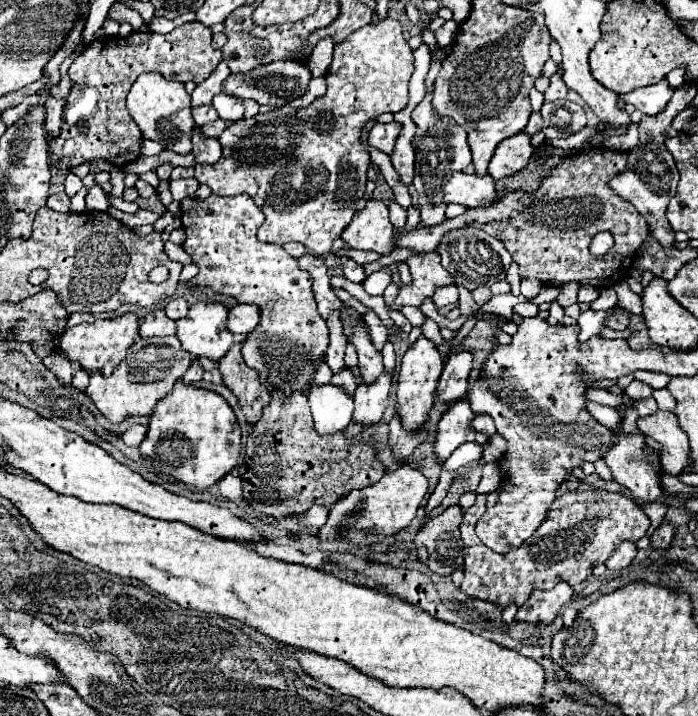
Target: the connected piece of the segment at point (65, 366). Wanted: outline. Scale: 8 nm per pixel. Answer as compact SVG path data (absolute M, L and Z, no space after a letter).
M50 353L48 357L42 359L42 363L46 365L46 369L50 369L54 373L54 377L60 381L62 387L68 387L72 381L72 367L70 361L60 357L60 353Z

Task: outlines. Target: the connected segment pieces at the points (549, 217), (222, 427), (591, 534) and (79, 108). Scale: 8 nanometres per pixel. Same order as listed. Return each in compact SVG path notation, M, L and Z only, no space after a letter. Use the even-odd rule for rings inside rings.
M596 147L594 155L592 151L578 151L574 155L568 155L562 165L558 165L556 169L552 169L552 175L548 175L542 185L538 187L536 193L528 195L528 193L508 193L504 199L496 201L490 207L484 209L468 209L466 213L442 221L438 225L432 227L418 227L402 237L394 237L394 243L398 247L410 247L416 251L436 251L438 245L442 243L444 233L452 231L452 229L460 229L460 227L484 227L488 223L494 221L512 221L516 225L514 231L508 231L508 235L502 235L506 239L502 239L506 243L506 249L514 255L514 261L520 267L520 277L522 279L538 279L542 283L552 283L552 285L566 285L570 281L576 281L580 285L594 285L594 287L612 287L620 281L624 281L630 273L632 261L636 257L636 249L640 249L644 237L648 235L648 225L644 221L644 217L640 217L640 213L636 211L636 207L628 201L624 201L622 197L618 197L610 187L608 181L612 177L616 177L618 173L626 171L626 153L620 151L610 151L604 147ZM600 231L608 231L614 237L614 247L602 255L602 257L594 257L590 253L590 241L596 233Z
M178 381L172 395L164 397L152 411L140 455L152 459L154 473L168 475L204 491L236 467L242 447L240 437L242 433L236 415L218 393Z
M602 489L568 491L550 505L546 521L520 549L508 555L494 555L474 533L484 507L486 497L478 495L460 523L460 537L464 541L464 581L460 591L472 599L490 601L500 609L506 609L510 603L522 607L534 589L552 589L560 581L566 581L572 587L582 583L622 541L636 543L650 527L648 515L626 495Z
M186 23L172 33L138 33L128 37L102 37L86 47L68 69L72 91L64 107L64 125L58 139L48 137L52 165L70 169L84 161L104 159L126 167L140 157L142 133L126 109L126 95L140 73L160 73L168 81L202 83L222 61L222 51L212 47L212 31L200 23Z

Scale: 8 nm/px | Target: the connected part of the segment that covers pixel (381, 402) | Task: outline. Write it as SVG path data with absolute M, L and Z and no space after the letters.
M382 373L378 377L378 381L374 381L372 385L358 385L356 393L354 393L354 415L352 421L362 425L362 427L370 427L382 421L386 403L388 403L388 391L390 391L390 375Z

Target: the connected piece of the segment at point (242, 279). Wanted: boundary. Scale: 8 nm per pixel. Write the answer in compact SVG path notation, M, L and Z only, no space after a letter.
M246 193L230 197L210 195L204 201L188 197L180 205L180 217L182 217L182 229L186 231L186 241L182 247L200 269L198 275L188 283L188 289L194 291L194 287L210 287L220 295L234 297L238 303L258 305L260 323L254 331L250 331L244 337L242 343L244 363L258 373L258 379L266 387L270 387L268 389L270 393L282 391L286 397L290 397L296 391L308 393L308 389L314 385L314 373L320 367L318 361L324 359L328 349L328 327L316 309L310 273L302 271L298 267L298 259L288 255L284 247L260 243L256 239L256 229L264 223L264 213Z

